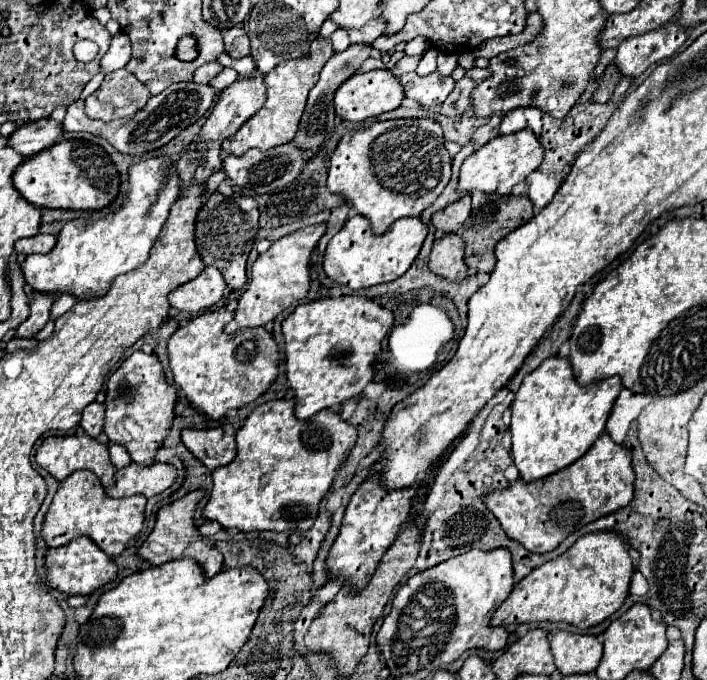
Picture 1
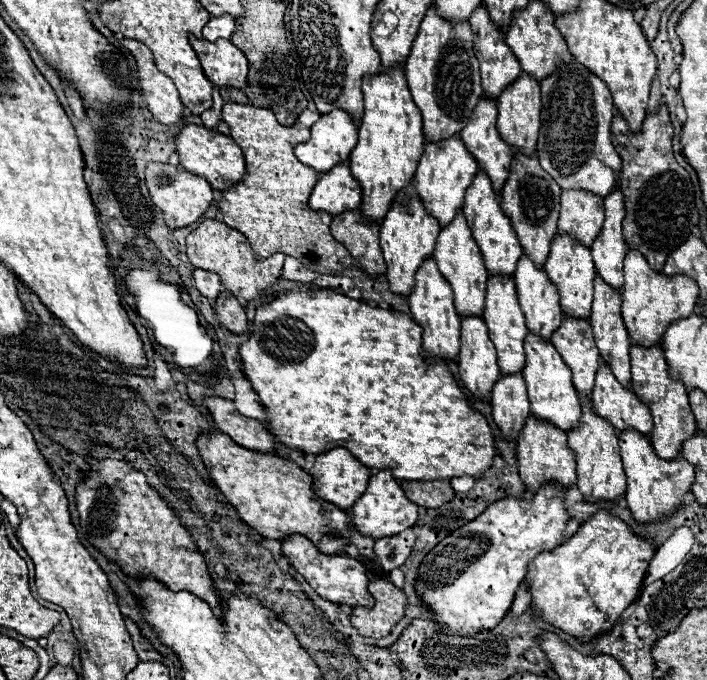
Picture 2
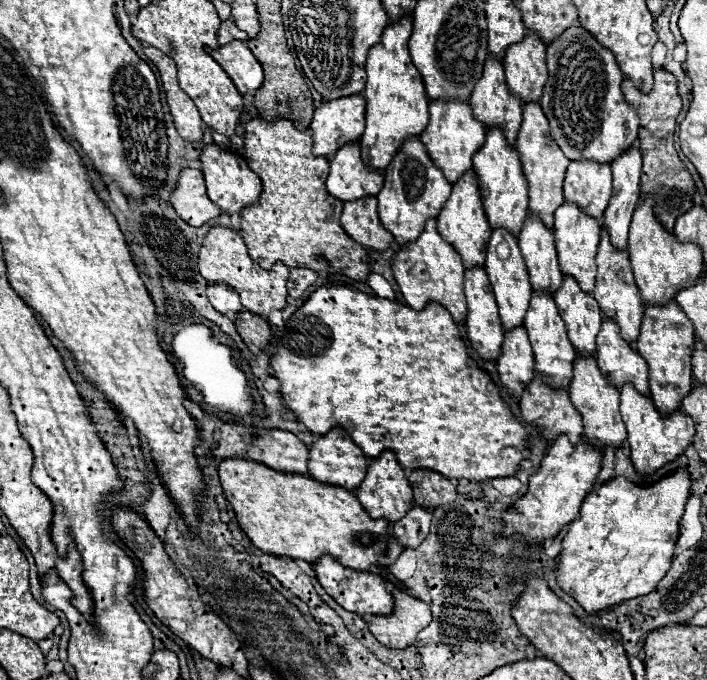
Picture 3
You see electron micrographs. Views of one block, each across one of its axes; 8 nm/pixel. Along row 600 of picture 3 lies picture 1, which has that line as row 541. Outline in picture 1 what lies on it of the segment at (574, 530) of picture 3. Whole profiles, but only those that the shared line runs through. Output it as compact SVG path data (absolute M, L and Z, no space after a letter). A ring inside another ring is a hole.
M592 532L558 558L534 568L510 592L494 612L490 626L530 622L566 622L576 628L592 628L610 618L626 600L634 564L628 544L614 532Z

